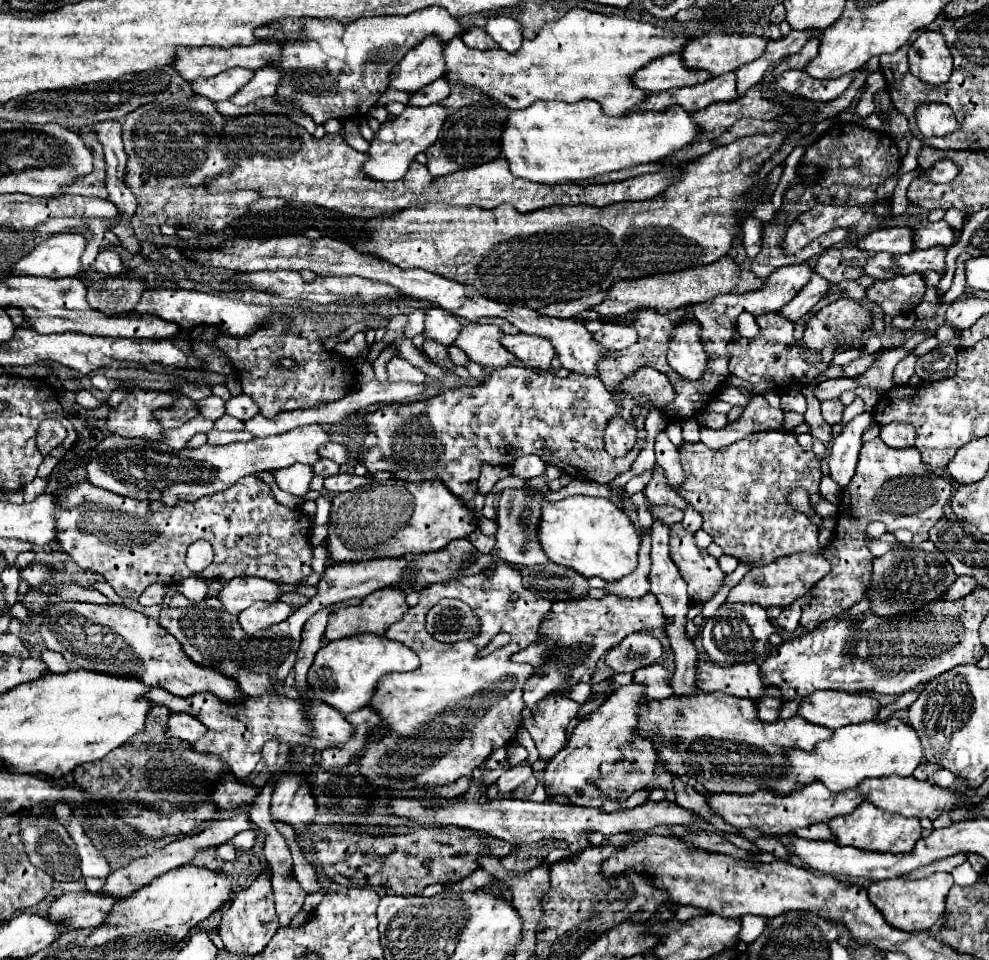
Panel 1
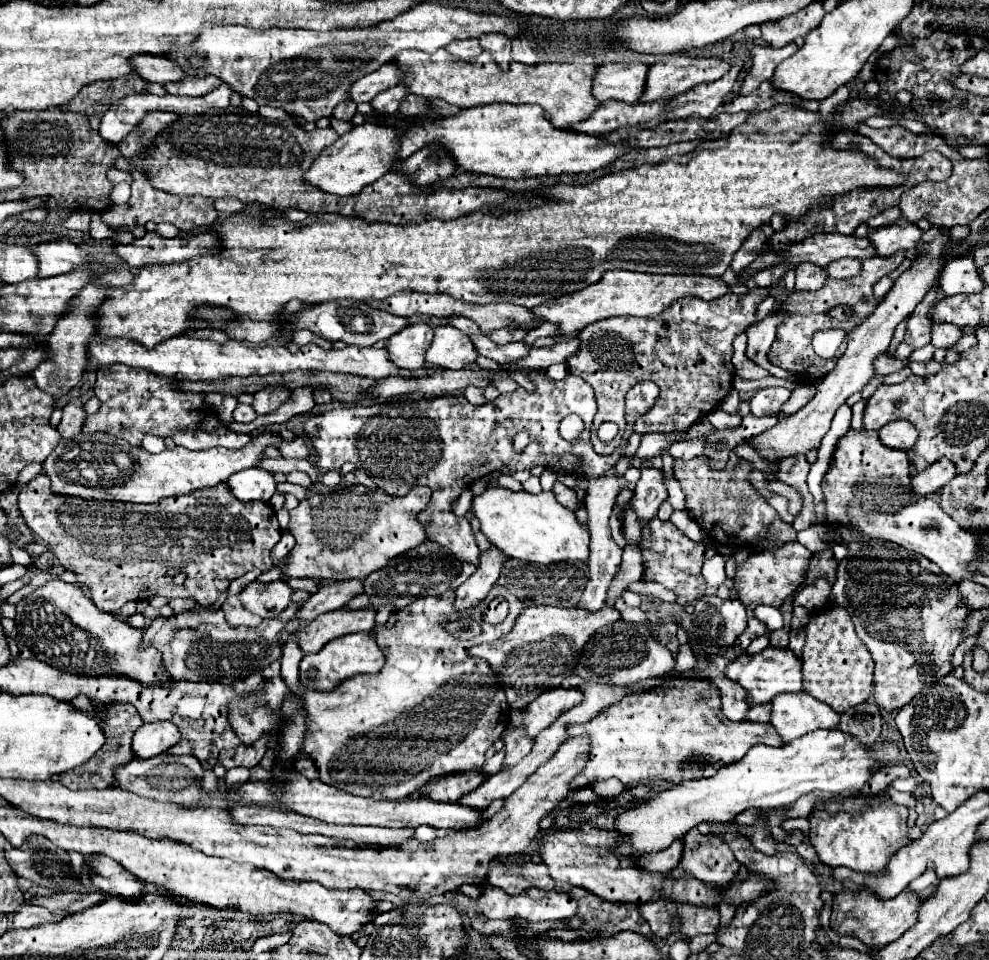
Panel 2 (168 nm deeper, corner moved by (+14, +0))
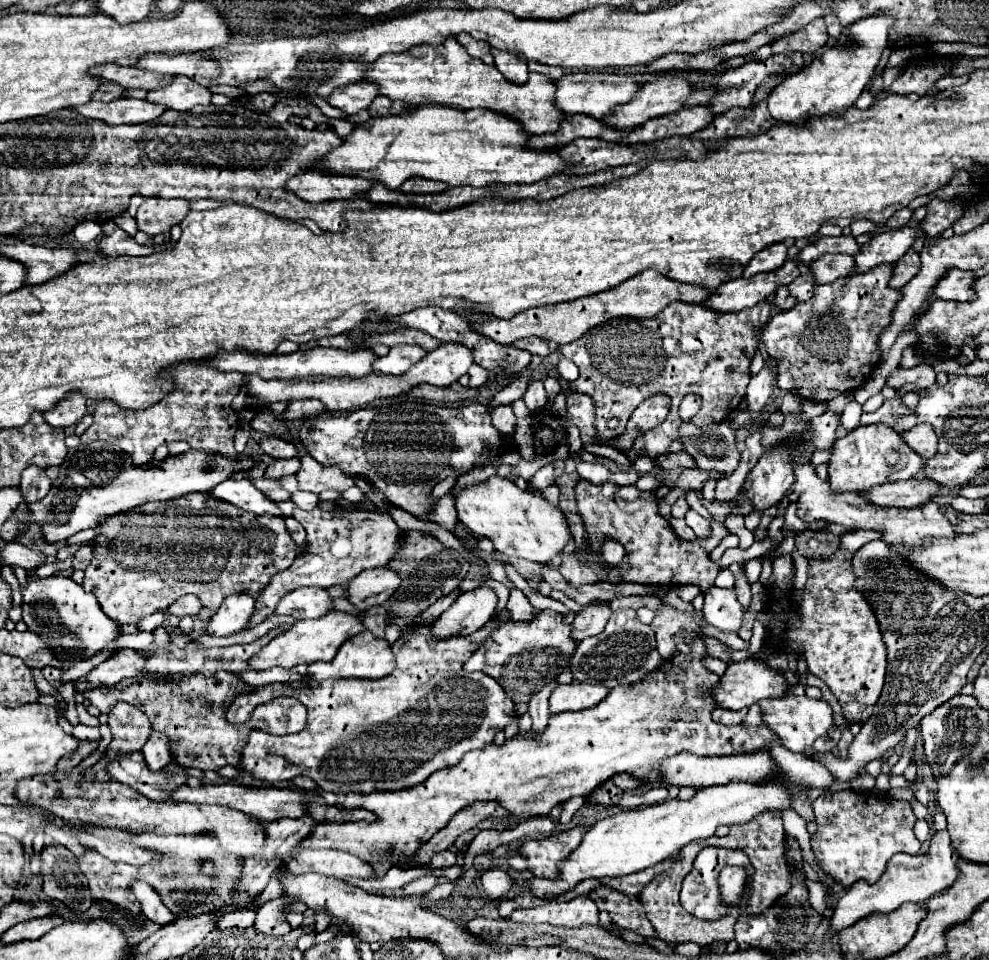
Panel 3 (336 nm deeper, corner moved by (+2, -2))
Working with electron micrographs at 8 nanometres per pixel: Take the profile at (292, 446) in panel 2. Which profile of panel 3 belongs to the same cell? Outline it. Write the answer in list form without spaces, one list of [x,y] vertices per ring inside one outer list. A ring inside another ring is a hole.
[[[268,437],[262,441],[262,449],[266,455],[272,455],[274,459],[290,459],[298,455],[298,447],[292,441],[278,439],[278,437]]]

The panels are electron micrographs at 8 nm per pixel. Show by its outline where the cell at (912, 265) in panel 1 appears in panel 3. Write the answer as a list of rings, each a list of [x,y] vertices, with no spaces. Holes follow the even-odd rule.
[[[878,265],[868,273],[858,273],[828,285],[818,285],[810,301],[800,301],[792,309],[772,315],[772,319],[760,331],[760,339],[768,355],[778,363],[778,387],[814,401],[814,389],[848,393],[864,383],[878,363],[878,357],[874,357],[874,337],[878,337],[878,329],[882,329],[882,325],[888,325],[890,309],[894,309],[894,303],[900,297],[898,291],[886,291],[892,271],[894,265]]]

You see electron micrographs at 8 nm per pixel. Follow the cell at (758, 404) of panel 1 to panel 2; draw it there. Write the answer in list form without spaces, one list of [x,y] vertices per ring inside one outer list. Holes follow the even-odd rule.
[[[702,437],[690,439],[690,441],[678,441],[668,447],[668,455],[674,459],[694,459],[704,451],[704,445],[700,443]]]

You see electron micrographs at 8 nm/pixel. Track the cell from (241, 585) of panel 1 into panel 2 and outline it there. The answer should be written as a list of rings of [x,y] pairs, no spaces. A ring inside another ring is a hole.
[[[286,581],[274,583],[250,583],[240,591],[240,599],[248,611],[260,615],[262,619],[278,617],[292,603],[294,589]]]

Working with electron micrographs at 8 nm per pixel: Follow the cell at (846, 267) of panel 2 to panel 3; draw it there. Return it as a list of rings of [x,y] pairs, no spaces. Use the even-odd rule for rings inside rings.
[[[820,257],[820,261],[814,261],[814,267],[810,267],[814,273],[814,281],[820,283],[834,283],[840,277],[848,277],[854,271],[854,257]]]

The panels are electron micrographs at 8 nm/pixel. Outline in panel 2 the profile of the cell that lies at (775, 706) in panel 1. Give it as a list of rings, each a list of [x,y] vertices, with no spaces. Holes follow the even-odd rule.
[[[716,679],[716,687],[720,689],[720,699],[722,699],[722,713],[726,713],[726,719],[730,721],[744,721],[748,703],[746,703],[746,691],[738,685],[732,683],[730,679]]]

